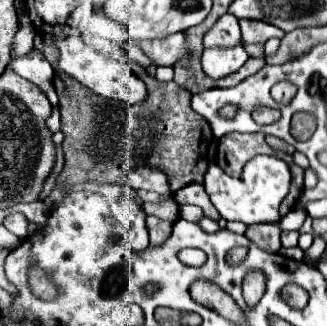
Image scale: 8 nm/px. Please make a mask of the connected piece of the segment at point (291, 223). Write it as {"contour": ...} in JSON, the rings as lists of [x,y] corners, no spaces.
{"contour":[[[293,209],[293,211],[289,211],[289,213],[281,219],[281,229],[283,229],[283,231],[298,231],[299,227],[303,225],[305,217],[307,217],[307,211],[305,211],[305,209]]]}

